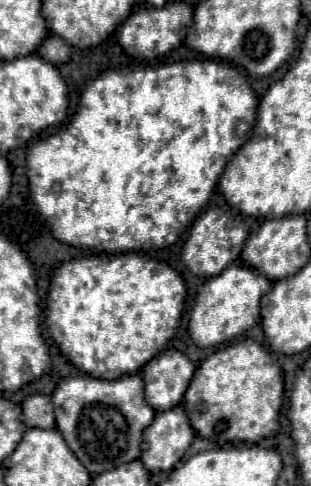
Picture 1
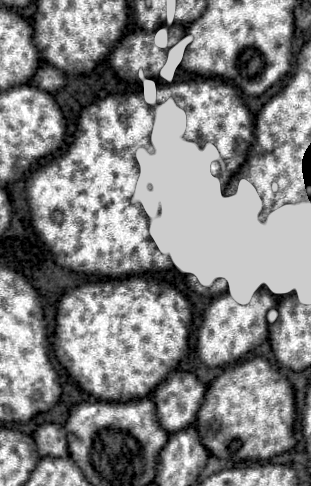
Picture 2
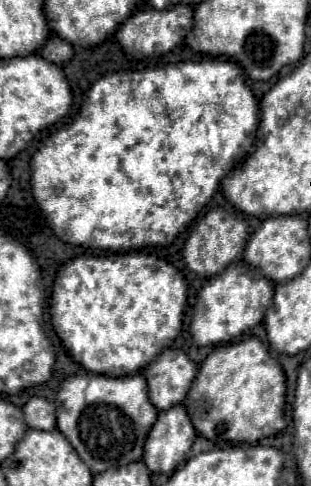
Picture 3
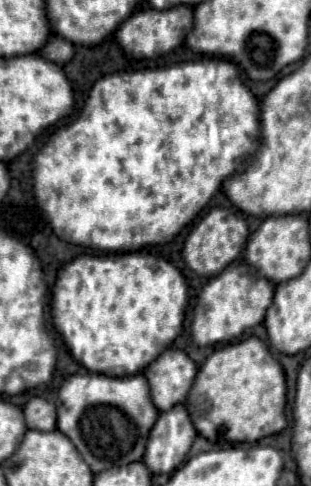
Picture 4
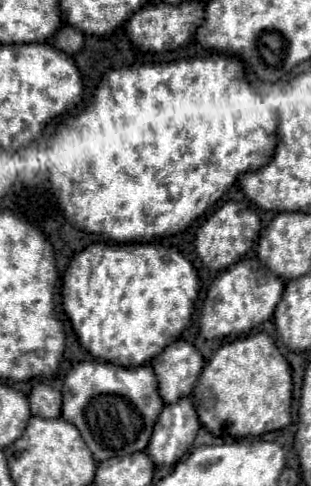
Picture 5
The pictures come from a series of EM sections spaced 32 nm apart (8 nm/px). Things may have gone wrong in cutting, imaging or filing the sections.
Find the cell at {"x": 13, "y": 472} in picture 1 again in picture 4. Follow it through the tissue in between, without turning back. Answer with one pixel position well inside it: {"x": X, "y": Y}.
{"x": 46, "y": 474}

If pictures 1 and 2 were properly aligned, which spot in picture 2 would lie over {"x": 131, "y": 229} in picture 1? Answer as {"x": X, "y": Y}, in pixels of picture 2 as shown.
{"x": 134, "y": 253}

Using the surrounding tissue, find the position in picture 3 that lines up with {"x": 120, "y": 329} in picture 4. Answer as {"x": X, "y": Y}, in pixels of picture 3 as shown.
{"x": 120, "y": 329}

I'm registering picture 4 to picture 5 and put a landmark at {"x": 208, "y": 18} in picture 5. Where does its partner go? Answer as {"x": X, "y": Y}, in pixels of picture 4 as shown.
{"x": 197, "y": 22}

